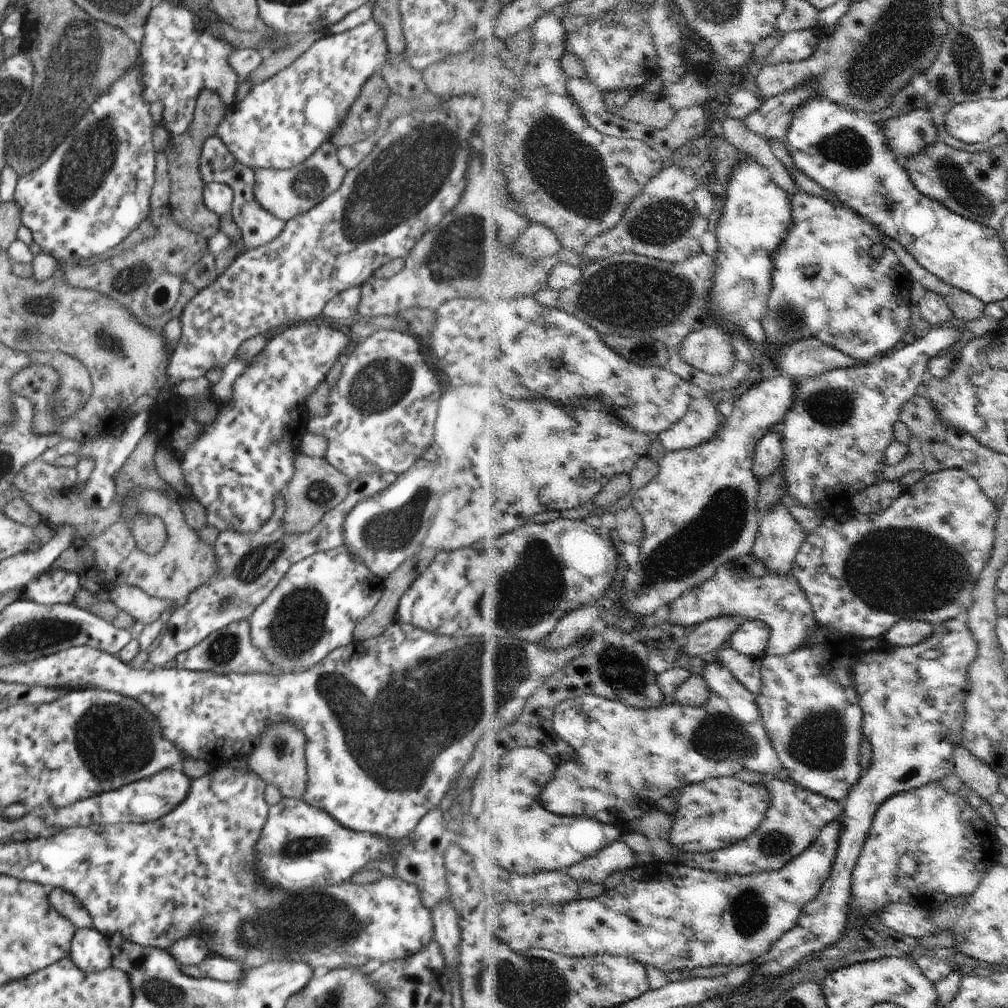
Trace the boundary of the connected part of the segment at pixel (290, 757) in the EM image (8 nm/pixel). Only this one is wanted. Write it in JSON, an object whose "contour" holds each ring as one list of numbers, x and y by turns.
{"contour":[[289,722,270,725,261,735,261,743,248,756,247,768,266,784,278,788,282,797,302,799,307,787,305,742,304,733]]}

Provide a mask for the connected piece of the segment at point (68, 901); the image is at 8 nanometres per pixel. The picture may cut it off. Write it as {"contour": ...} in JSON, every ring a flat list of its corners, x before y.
{"contour":[[55,888,48,891,50,904,56,912,66,917,77,929,92,929,91,914,67,890]]}

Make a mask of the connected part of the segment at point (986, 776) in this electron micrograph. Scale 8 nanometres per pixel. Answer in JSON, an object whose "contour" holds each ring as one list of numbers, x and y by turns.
{"contour":[[960,746,955,750,954,774,968,788,975,790,988,802,998,792,999,776,989,764,977,759,968,749]]}

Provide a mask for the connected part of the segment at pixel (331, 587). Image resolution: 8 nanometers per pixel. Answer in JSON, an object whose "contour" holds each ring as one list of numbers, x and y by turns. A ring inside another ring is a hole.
{"contour":[[344,545,331,551,318,551,293,564,268,598,252,613,248,620,252,644,278,669,306,670,323,661,333,650,350,647,354,642,356,625,371,613,382,598,383,582,384,579,376,578,363,562,354,559]]}

